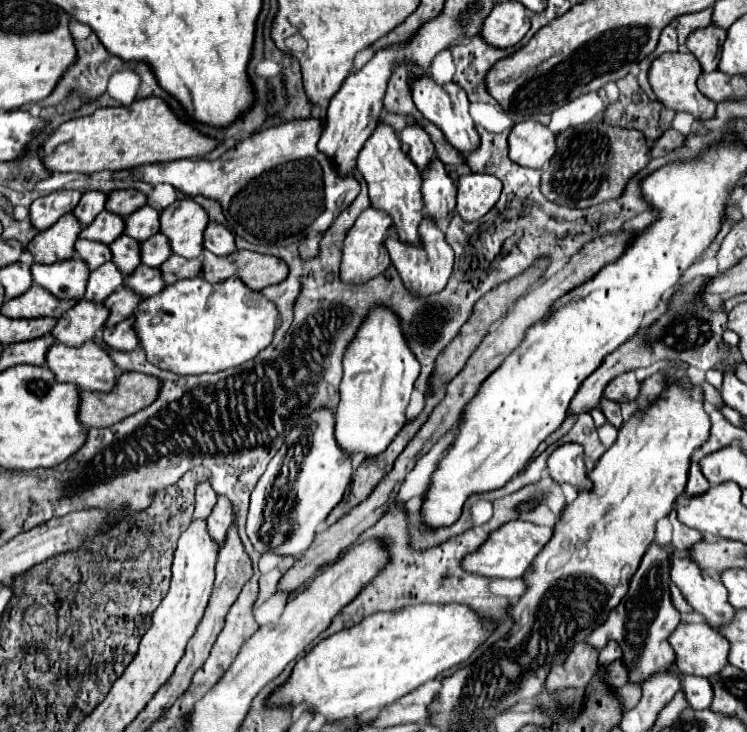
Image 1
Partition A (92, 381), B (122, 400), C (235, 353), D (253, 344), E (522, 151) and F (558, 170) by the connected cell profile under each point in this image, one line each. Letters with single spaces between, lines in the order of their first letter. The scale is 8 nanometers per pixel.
A
B
C D
E
F

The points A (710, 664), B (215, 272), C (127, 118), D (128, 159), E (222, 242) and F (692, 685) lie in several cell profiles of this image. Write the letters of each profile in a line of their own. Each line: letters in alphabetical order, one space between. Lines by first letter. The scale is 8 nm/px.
A
B
C D
E
F

